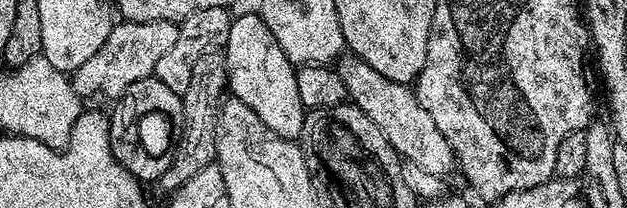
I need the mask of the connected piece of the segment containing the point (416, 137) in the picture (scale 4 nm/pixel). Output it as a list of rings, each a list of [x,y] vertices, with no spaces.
[[[352,55],[342,56],[335,68],[339,79],[343,79],[348,100],[358,105],[363,115],[367,115],[367,119],[387,135],[387,143],[391,143],[402,159],[415,167],[423,167],[423,171],[431,171],[431,175],[448,178],[448,173],[455,169],[451,143],[443,139],[439,127],[435,127],[435,119],[423,111],[416,92],[409,85],[400,85],[387,79],[387,75],[379,75],[371,63]]]

